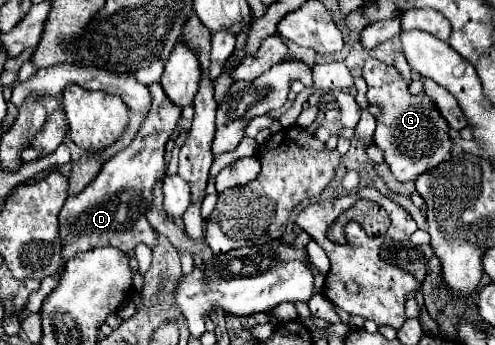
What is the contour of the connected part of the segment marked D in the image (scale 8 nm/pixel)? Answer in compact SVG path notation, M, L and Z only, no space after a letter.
M153 83L149 87L153 95L151 111L141 125L137 137L133 143L119 151L115 157L111 157L97 177L87 185L81 193L69 195L61 213L59 213L59 223L61 223L61 245L63 245L63 263L59 273L43 279L39 291L31 293L29 303L23 307L19 313L19 319L27 317L29 313L39 313L45 297L59 285L61 271L69 259L73 259L79 251L89 251L93 247L101 245L113 245L113 247L137 247L139 243L145 243L149 247L157 245L155 231L147 221L147 211L153 201L153 187L155 183L165 177L165 143L169 141L171 133L175 131L175 125L181 117L181 109L177 109L165 95L159 83Z

